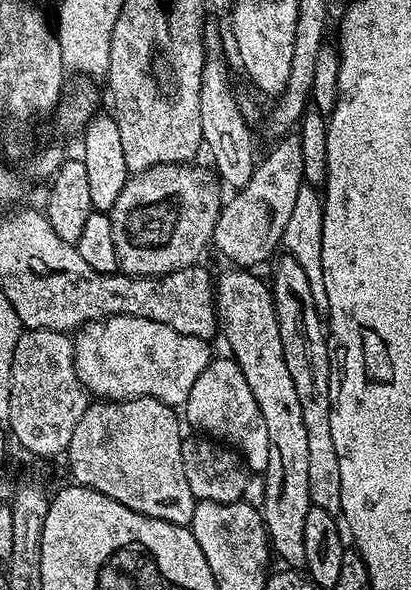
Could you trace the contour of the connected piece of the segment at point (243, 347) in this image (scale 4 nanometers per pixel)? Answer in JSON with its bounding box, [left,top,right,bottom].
[214,268,310,571]

